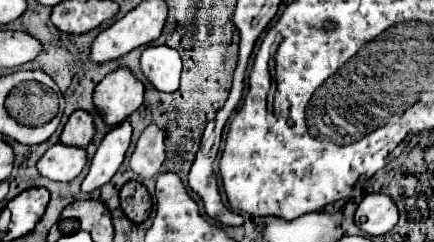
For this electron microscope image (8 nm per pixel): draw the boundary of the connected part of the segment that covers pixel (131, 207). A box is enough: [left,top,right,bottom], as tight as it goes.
[119,182,153,224]

